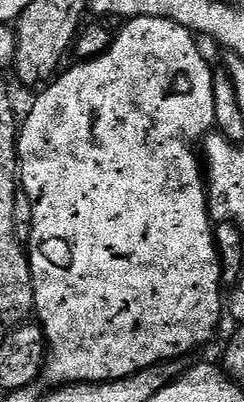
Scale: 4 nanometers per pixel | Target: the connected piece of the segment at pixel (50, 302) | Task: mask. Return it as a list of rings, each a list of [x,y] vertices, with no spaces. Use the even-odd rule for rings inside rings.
[[[144,16],[143,18],[126,20],[120,27],[121,33],[118,31],[116,35],[114,35],[113,44],[102,56],[94,60],[82,60],[74,63],[74,68],[67,69],[68,67],[66,67],[64,71],[44,89],[46,92],[34,102],[26,120],[24,117],[18,133],[17,155],[19,176],[23,181],[24,195],[28,196],[30,203],[33,204],[33,229],[31,230],[27,251],[29,253],[31,274],[33,275],[33,285],[35,286],[35,316],[42,330],[45,331],[45,343],[48,352],[43,380],[44,383],[49,383],[49,386],[102,384],[104,380],[118,380],[124,376],[135,374],[139,370],[143,370],[152,364],[164,364],[167,360],[185,358],[185,355],[187,355],[192,348],[203,347],[204,344],[216,334],[217,323],[221,320],[221,312],[223,316],[223,296],[221,300],[223,285],[221,282],[220,258],[217,255],[217,246],[214,240],[215,224],[214,221],[209,218],[209,197],[207,195],[207,185],[203,175],[203,164],[199,159],[198,153],[197,156],[193,153],[193,143],[195,143],[197,139],[198,143],[202,138],[210,135],[215,128],[215,94],[213,93],[214,69],[212,67],[209,68],[208,62],[205,61],[204,54],[197,49],[197,43],[199,43],[198,37],[175,22],[164,20],[163,18],[147,18]]]

